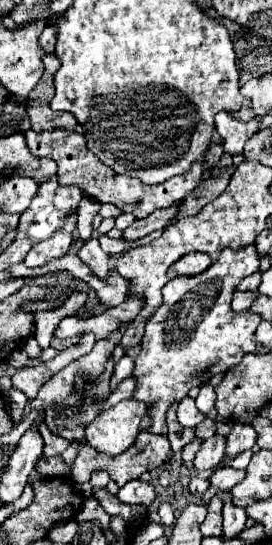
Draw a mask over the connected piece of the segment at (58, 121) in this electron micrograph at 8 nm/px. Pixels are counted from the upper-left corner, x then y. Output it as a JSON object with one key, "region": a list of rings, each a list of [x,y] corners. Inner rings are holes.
{"region":[[[54,53],[44,55],[42,61],[44,61],[44,67],[46,67],[42,81],[32,89],[32,93],[26,99],[26,109],[28,109],[28,115],[30,115],[32,129],[34,131],[50,131],[50,129],[62,127],[62,129],[74,131],[78,121],[72,117],[72,113],[56,113],[56,111],[50,109],[50,101],[54,97],[52,79],[54,79],[56,69],[60,67],[60,61]]]}

